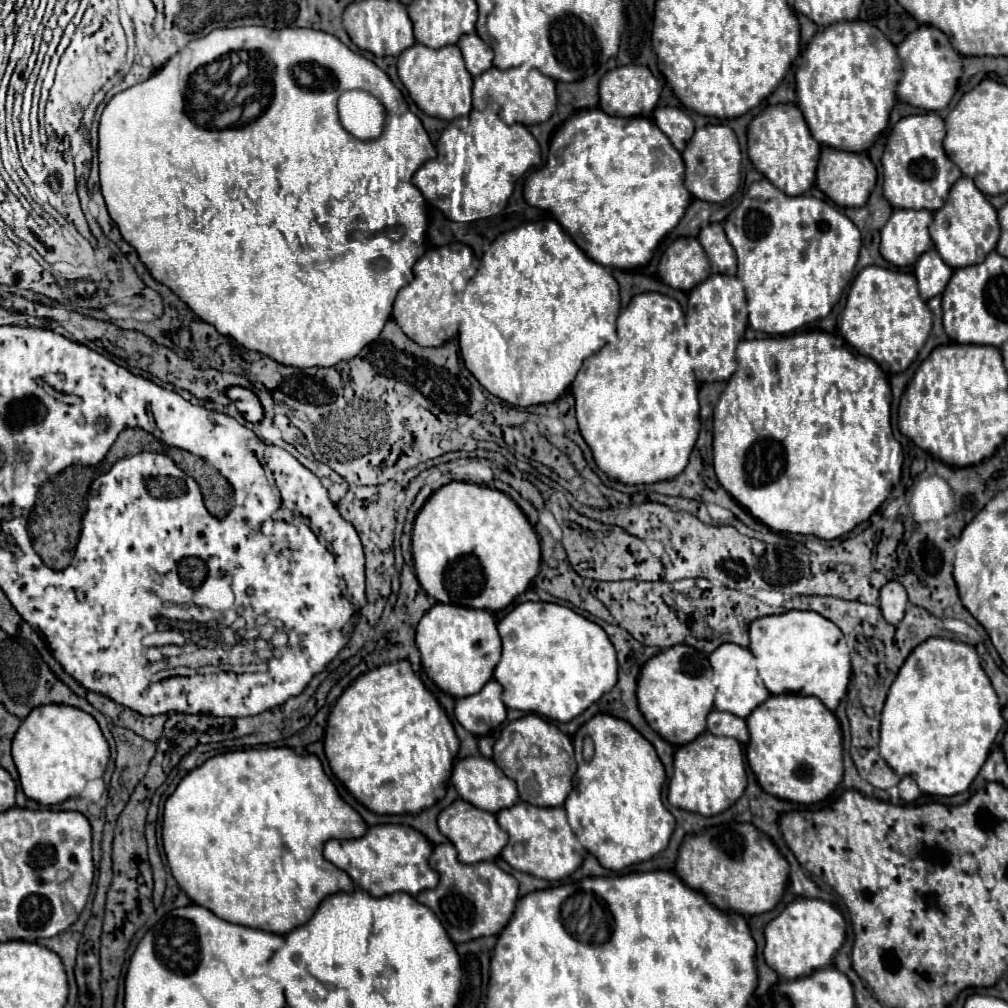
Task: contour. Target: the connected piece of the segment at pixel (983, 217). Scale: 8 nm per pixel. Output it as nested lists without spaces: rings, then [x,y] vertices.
[[[963,176],[951,188],[947,202],[939,210],[935,210],[935,218],[933,218],[933,224],[929,226],[929,232],[941,258],[951,268],[961,268],[961,266],[969,266],[975,262],[983,262],[983,258],[991,250],[995,250],[995,244],[999,240],[997,210],[989,204],[987,196],[977,190],[971,178]]]

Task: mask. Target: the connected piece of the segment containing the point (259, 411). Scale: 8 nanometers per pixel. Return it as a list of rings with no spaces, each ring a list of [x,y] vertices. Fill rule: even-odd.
[[[231,386],[227,388],[227,398],[237,406],[239,414],[243,414],[245,420],[249,422],[259,422],[263,418],[263,408],[261,408],[261,402],[259,398],[247,390],[247,388],[241,388],[241,386]]]

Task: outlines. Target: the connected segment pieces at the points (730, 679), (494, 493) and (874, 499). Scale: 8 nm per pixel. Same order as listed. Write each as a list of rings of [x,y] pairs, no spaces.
[[[725,642],[723,646],[719,646],[711,652],[709,662],[713,668],[713,684],[717,688],[717,694],[715,694],[715,708],[717,710],[725,710],[735,716],[747,718],[765,698],[769,698],[769,690],[759,680],[755,656],[749,652],[749,648],[735,646],[733,642]]]
[[[449,482],[435,490],[415,518],[413,568],[423,590],[443,604],[503,610],[531,584],[541,566],[539,536],[521,508],[501,490]]]
[[[795,332],[783,338],[761,338],[761,340],[741,340],[737,344],[737,362],[739,370],[731,376],[727,388],[723,390],[717,406],[713,410],[713,467],[719,484],[757,520],[761,520],[771,530],[793,532],[793,534],[813,534],[825,540],[833,540],[851,532],[857,524],[867,520],[889,496],[893,486],[900,481],[903,450],[901,444],[893,438],[891,430],[891,400],[893,392],[889,379],[879,370],[877,362],[871,358],[855,354],[841,334],[817,332]]]

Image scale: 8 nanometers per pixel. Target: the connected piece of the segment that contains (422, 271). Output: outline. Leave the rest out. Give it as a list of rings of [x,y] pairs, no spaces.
[[[453,242],[447,246],[427,250],[413,266],[415,278],[411,284],[401,288],[395,304],[393,318],[401,326],[401,330],[419,346],[443,346],[457,334],[459,328],[459,308],[461,308],[461,292],[467,284],[467,268],[473,264],[475,254],[467,244]]]

